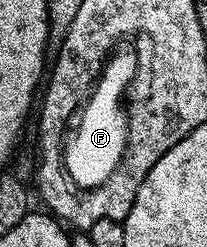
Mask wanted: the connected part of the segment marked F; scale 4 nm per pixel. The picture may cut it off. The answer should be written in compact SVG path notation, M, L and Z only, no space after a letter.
M121 44L114 49L105 62L92 94L83 106L84 110L78 113L72 130L66 135L62 147L65 170L78 189L97 188L111 176L111 171L115 170L122 158L126 148L126 132L129 129L124 96L138 68L137 53L129 44Z

